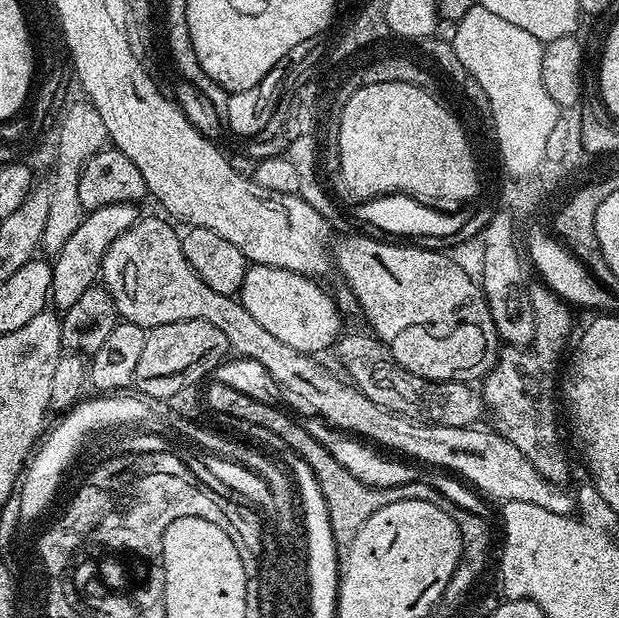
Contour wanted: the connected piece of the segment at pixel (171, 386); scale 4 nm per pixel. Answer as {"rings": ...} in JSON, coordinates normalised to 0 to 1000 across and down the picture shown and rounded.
{"rings":[[[315,516],[313,519],[281,519],[275,526],[255,526],[239,536],[236,558],[223,578],[223,597],[216,615],[218,631],[228,641],[241,639],[260,649],[271,649],[275,647],[271,644],[291,639],[286,626],[294,626],[297,620],[310,623],[309,613],[328,607],[336,595],[342,597],[344,589],[355,591],[367,574],[372,574],[372,563],[365,544],[359,539],[359,532],[339,526],[339,519]]]}

